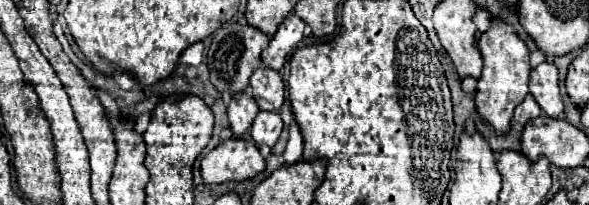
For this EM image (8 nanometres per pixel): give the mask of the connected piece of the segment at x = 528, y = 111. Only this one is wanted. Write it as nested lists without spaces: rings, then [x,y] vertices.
[[[528,94],[514,110],[514,122],[520,122],[520,124],[526,124],[528,120],[532,118],[538,118],[542,114],[542,108],[538,108],[538,102],[534,100],[532,94]]]

